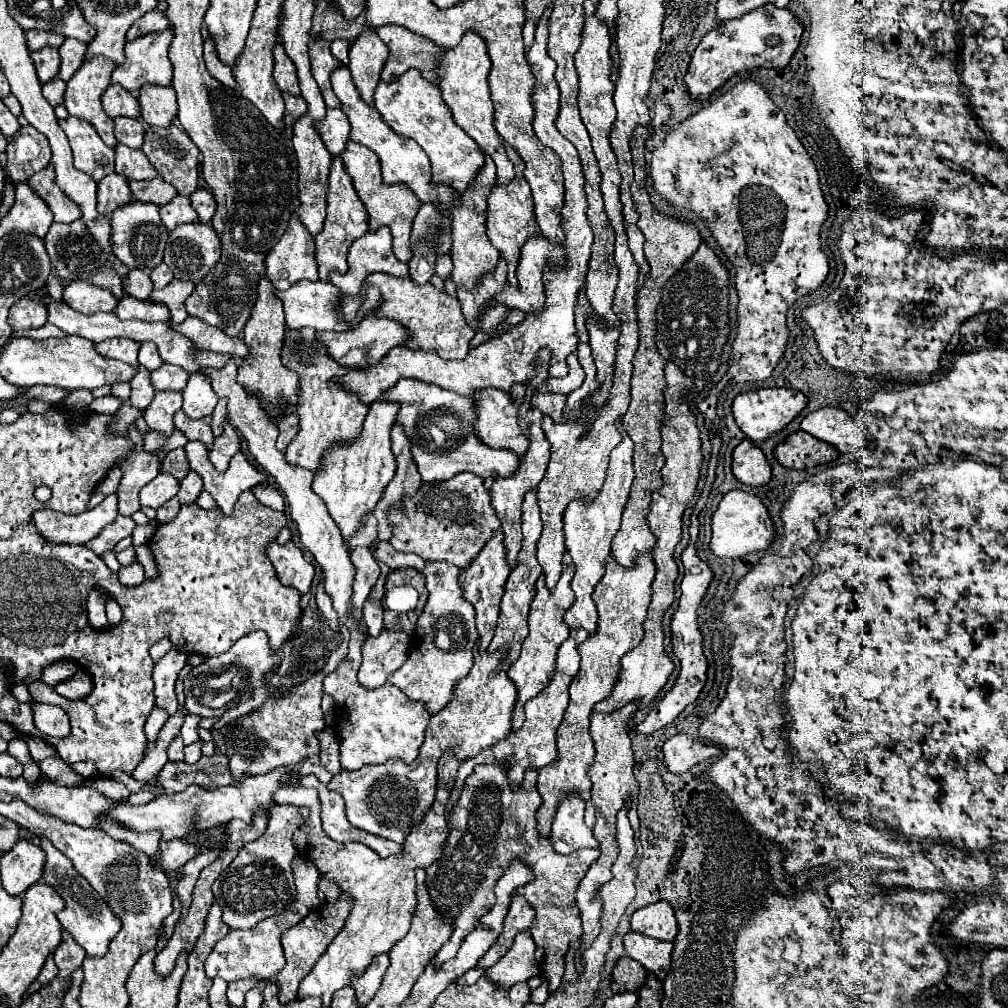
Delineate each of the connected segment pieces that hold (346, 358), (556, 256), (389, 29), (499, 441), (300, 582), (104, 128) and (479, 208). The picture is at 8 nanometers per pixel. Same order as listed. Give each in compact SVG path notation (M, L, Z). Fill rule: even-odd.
M366 316L354 330L350 332L316 332L316 340L324 342L328 356L338 362L340 366L374 366L380 362L380 358L394 346L404 344L408 338L406 330L398 326L392 320L380 320L374 316Z
M544 236L530 238L522 246L522 256L518 264L518 288L506 286L506 292L498 294L498 302L522 312L539 314L544 307L544 285L542 275L546 262L554 266L566 264L566 250L562 246L550 244Z
M396 24L376 28L376 34L390 48L390 58L384 64L380 80L394 82L394 78L402 76L408 68L416 66L428 82L438 86L438 64L442 56L440 52L444 52L442 46Z
M514 384L514 396L508 396L500 390L494 390L494 388L488 388L488 390L482 390L474 396L474 402L478 406L478 422L476 422L476 430L478 430L478 436L482 438L482 442L486 442L488 446L494 446L494 448L508 448L508 450L514 450L518 456L522 456L526 450L528 450L528 436L524 434L522 426L518 424L518 410L522 406L522 398L526 394L526 384Z
M288 542L284 546L272 544L268 546L268 558L274 564L276 576L284 586L294 586L300 594L306 594L310 590L312 578L314 578L314 566L304 558L302 550L294 546L294 542Z
M92 58L90 62L82 64L78 72L66 82L64 92L64 106L70 116L82 118L94 126L102 142L114 148L118 142L112 130L112 118L108 118L102 110L100 96L110 84L110 62L106 58Z
M486 158L484 168L478 172L474 182L468 186L468 190L462 194L462 206L454 212L454 222L452 222L452 280L456 288L464 290L474 290L478 288L480 280L494 270L494 266L500 260L498 250L490 244L486 236L486 210L488 210L488 196L496 184L496 166L490 158Z

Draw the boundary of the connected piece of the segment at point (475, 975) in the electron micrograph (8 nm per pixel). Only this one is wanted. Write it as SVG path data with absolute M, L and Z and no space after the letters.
M472 968L472 970L468 970L466 974L462 974L458 980L456 980L456 984L458 984L458 990L462 990L462 986L468 986L468 984L474 984L480 976L482 976L484 972L480 970L480 968Z

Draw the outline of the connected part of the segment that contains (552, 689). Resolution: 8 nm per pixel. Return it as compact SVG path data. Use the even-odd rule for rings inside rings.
M578 628L578 630L570 630L570 638L566 642L562 642L560 650L558 650L558 658L556 658L556 674L554 674L554 682L550 682L550 686L546 686L546 690L542 690L542 694L538 694L538 698L532 698L530 702L526 702L524 706L524 712L526 712L526 722L522 726L522 730L518 730L518 734L510 734L506 738L506 742L498 742L498 746L490 748L490 750L484 750L482 754L462 762L458 774L456 774L456 784L454 784L454 790L452 790L452 796L448 800L448 806L446 806L446 818L452 816L452 808L454 804L458 802L460 794L462 794L462 788L464 788L464 782L466 778L474 772L474 768L478 764L498 764L498 766L506 766L506 774L508 774L508 780L510 780L510 786L512 790L518 790L520 784L522 784L522 776L528 768L532 770L540 770L544 766L548 766L550 762L556 760L556 728L560 726L562 722L562 716L564 716L564 710L568 706L568 686L572 682L572 678L576 676L578 672L578 666L580 666L580 654L576 650L576 646L580 642L584 642L588 638L588 632Z

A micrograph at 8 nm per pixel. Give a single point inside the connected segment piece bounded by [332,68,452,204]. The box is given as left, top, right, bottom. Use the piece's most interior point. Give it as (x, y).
(401, 159)

